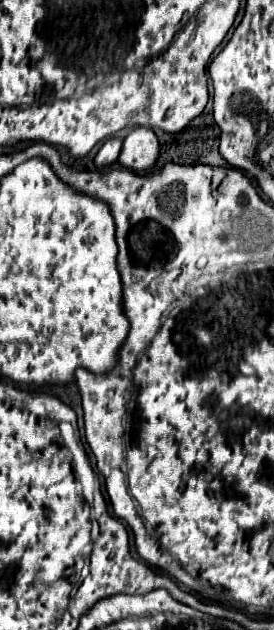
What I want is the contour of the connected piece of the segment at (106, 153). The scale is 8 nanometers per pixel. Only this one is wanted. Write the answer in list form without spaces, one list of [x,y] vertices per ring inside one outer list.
[[[112,138],[112,140],[106,140],[100,148],[100,152],[96,154],[94,158],[94,164],[96,168],[110,168],[118,162],[118,156],[120,156],[120,148],[122,148],[122,142],[118,138]]]

